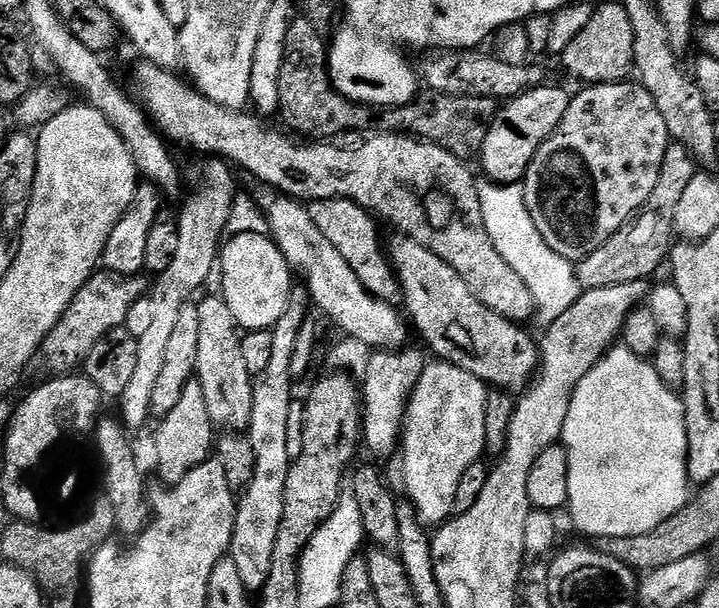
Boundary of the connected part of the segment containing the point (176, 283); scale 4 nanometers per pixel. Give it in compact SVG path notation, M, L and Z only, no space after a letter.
M220 158L209 159L204 168L204 184L200 184L188 196L184 209L178 212L178 250L167 270L162 270L150 288L150 298L154 302L154 319L146 334L136 337L138 342L138 362L131 381L126 385L126 394L118 397L120 404L119 419L125 429L140 428L150 420L152 411L152 395L154 385L166 366L166 346L170 343L178 314L189 307L192 295L207 282L213 279L214 269L222 251L222 241L225 239L230 222L232 203L237 198L236 176L231 163Z

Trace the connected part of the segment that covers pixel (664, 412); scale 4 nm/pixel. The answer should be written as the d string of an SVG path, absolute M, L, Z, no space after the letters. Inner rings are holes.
M613 346L608 353L598 361L578 382L578 386L572 395L570 402L570 414L566 414L566 426L562 437L562 447L568 455L568 465L570 466L570 478L568 479L568 502L566 512L572 515L572 520L576 523L578 531L588 536L633 536L634 534L646 534L666 518L678 514L688 505L690 499L690 481L688 478L688 435L686 434L686 414L684 413L684 401L681 393L673 385L667 384L658 374L655 363L649 362L645 357L634 354L631 350L623 346Z

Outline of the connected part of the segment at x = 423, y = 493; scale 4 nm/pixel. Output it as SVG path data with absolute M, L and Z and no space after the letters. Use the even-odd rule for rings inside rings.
M447 362L425 363L424 373L418 378L412 397L408 399L408 413L404 416L404 435L398 449L400 460L400 480L404 483L404 492L409 496L411 507L425 526L439 526L449 519L454 509L454 494L462 474L485 455L486 438L486 398L488 388L474 374L466 374L458 366Z

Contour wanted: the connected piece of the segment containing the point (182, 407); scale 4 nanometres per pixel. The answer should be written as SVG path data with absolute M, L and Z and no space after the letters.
M195 378L188 381L182 396L170 414L159 421L160 428L154 440L158 460L158 472L165 485L177 484L186 474L211 457L216 440L216 428L207 413L206 398L202 386Z

